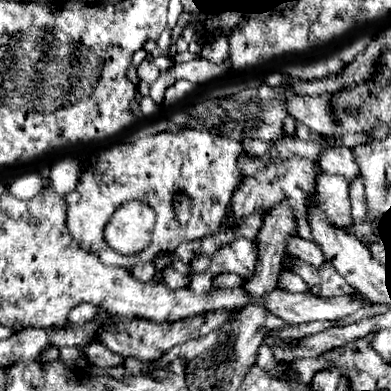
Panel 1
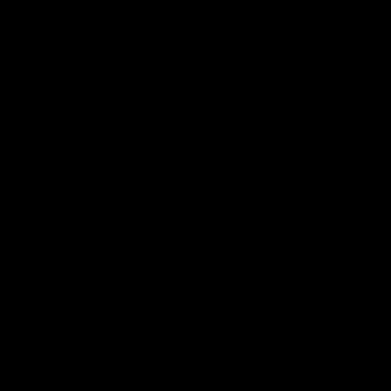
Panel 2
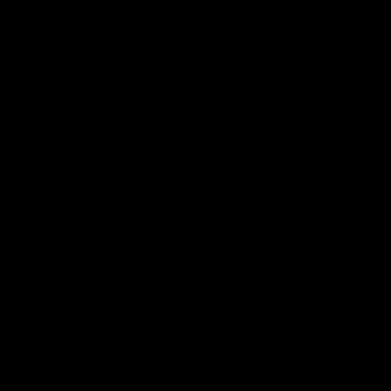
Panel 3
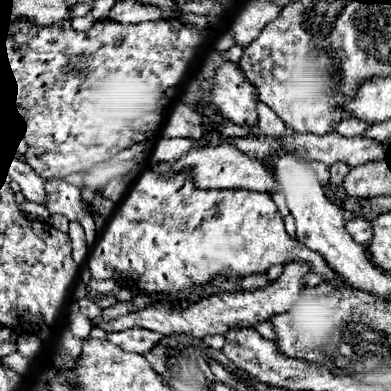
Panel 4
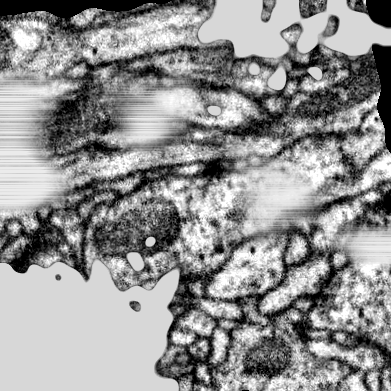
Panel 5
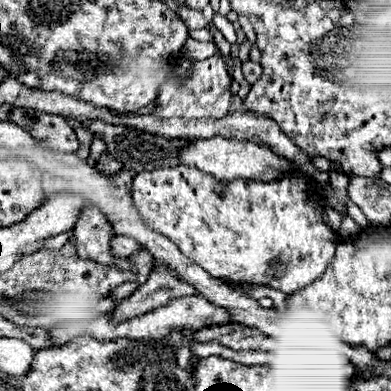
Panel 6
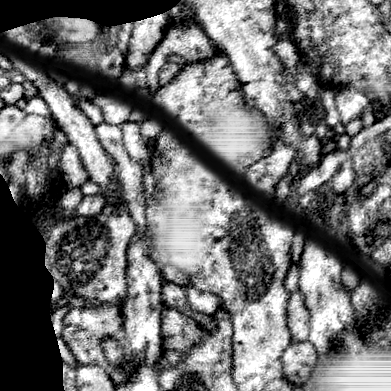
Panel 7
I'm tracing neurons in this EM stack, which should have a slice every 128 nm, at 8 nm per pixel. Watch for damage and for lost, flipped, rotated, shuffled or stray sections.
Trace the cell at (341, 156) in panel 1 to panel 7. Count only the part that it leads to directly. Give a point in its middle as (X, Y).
(299, 359)

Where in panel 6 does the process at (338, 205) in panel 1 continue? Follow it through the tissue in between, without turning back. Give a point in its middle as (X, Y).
(92, 236)

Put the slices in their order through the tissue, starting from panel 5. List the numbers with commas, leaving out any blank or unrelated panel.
5, 7, 4, 6, 1

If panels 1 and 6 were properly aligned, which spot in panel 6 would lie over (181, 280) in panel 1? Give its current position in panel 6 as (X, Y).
(222, 300)

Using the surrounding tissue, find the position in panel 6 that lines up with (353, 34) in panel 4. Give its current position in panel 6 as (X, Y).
(88, 17)

